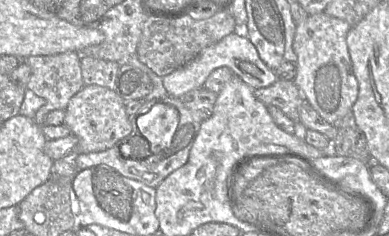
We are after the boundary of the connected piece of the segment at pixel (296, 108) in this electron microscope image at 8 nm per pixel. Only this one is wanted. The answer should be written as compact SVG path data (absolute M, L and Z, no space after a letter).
M278 79L271 86L255 89L254 95L266 106L280 108L294 123L300 122L300 107L304 98L294 81Z

